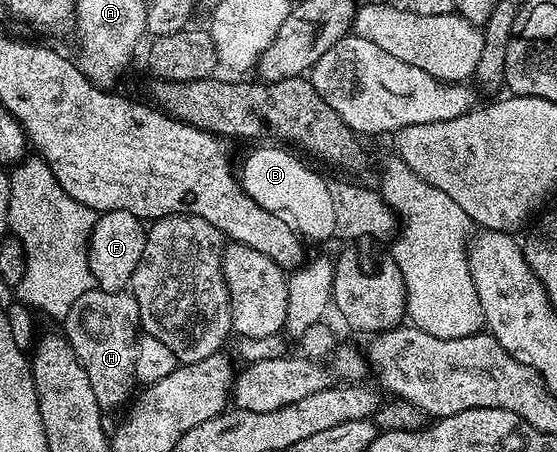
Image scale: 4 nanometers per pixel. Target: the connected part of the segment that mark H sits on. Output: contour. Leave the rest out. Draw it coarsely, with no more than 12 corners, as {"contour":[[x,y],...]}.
{"contour":[[90,289],[66,340],[97,404],[127,405],[140,330],[133,293]]}

